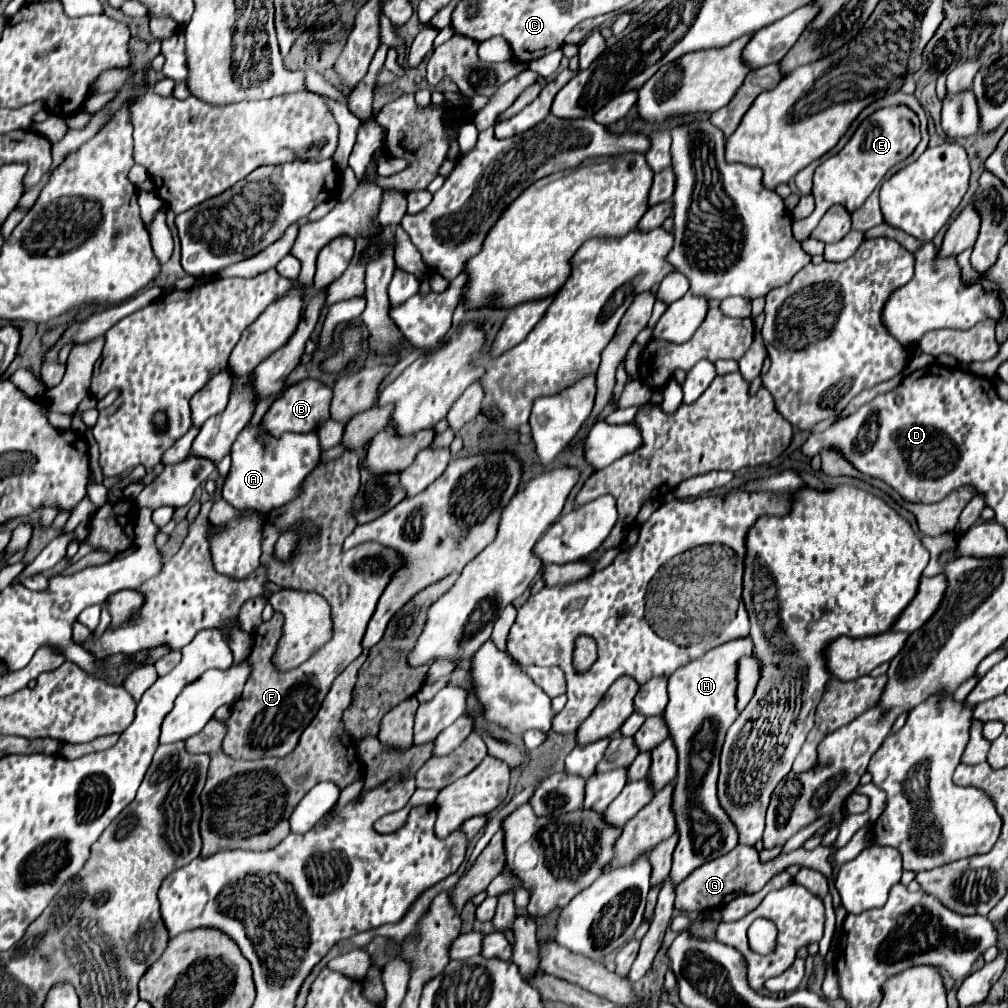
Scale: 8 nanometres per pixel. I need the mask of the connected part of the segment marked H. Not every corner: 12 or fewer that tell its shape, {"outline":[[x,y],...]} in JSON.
{"outline":[[752,638],[668,680],[680,840],[670,882],[738,844],[716,796],[736,720],[736,670]]}

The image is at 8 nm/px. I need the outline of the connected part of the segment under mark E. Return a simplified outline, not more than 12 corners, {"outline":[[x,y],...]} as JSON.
{"outline":[[908,106],[882,108],[814,172],[804,240],[836,204],[860,208],[920,142]]}

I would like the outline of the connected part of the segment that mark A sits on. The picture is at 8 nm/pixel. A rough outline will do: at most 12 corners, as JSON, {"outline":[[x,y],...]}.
{"outline":[[316,430],[236,436],[222,498],[268,514],[318,466]]}

